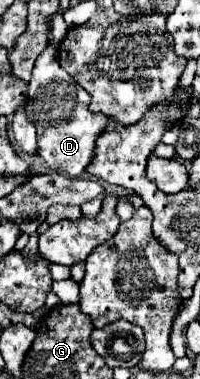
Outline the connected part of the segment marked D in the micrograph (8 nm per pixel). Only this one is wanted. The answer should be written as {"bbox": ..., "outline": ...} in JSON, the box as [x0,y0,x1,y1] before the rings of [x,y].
{"bbox":[26,45,108,177],"outline":[[[48,45],[36,59],[28,85],[30,91],[26,113],[38,131],[40,157],[58,173],[64,173],[68,177],[82,177],[86,173],[86,167],[92,163],[96,141],[104,133],[108,117],[104,113],[92,113],[88,109],[90,95],[80,85],[76,85],[68,71],[62,69],[58,63],[58,51],[52,45]]]}

